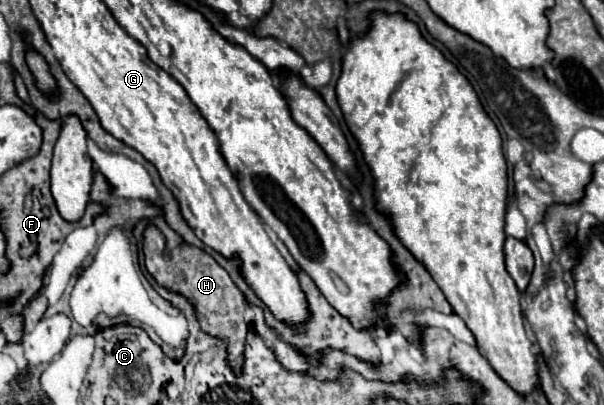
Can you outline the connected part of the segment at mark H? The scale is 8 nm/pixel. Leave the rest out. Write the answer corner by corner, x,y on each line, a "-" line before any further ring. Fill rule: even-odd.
156,229
146,231
144,239
144,255
146,255
146,269
156,277
156,281
172,291
186,295
194,307
200,321
200,327
220,339
228,341
228,361
234,371
240,371
242,365
242,349
248,333
248,325
244,321
244,295
230,279
228,271
222,269
208,253
198,251
196,247
182,243
170,255
164,255
164,237

